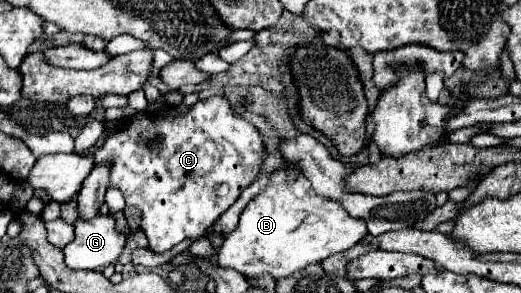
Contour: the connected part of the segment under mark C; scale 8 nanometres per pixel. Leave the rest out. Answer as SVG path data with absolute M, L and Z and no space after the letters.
M215 95L215 97L201 99L201 101L197 101L193 107L189 107L187 113L171 115L173 111L175 111L175 107L165 105L163 109L153 111L153 113L145 111L143 115L137 115L137 117L125 117L125 119L121 119L119 127L115 127L115 129L105 137L105 141L103 141L101 147L93 145L93 147L85 153L85 157L93 157L95 165L103 165L103 163L109 165L109 187L117 187L117 189L123 193L125 203L131 205L131 207L137 207L137 209L141 211L141 229L143 229L143 233L145 233L147 239L149 239L149 249L151 249L153 253L165 253L165 251L173 249L175 245L179 245L179 243L185 241L185 239L197 241L197 239L205 237L207 229L209 229L209 227L239 199L239 195L255 181L257 173L261 171L263 161L267 159L267 145L265 145L265 137L261 135L261 131L259 131L255 125L251 125L249 121L245 121L241 115L237 115L237 113L231 109L231 103L229 103L225 97Z

